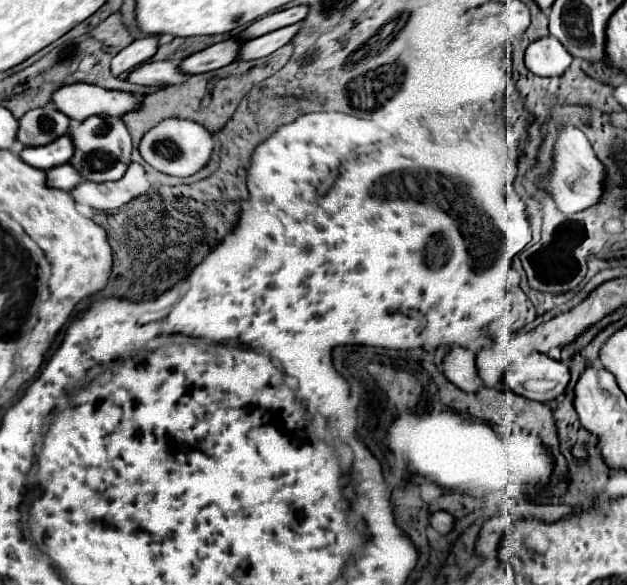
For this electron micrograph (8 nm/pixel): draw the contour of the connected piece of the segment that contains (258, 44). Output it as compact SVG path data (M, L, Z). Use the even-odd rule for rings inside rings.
M303 22L293 24L293 26L285 26L285 28L279 28L279 30L273 30L273 32L265 34L265 36L259 36L259 38L253 38L253 40L245 42L241 46L239 60L255 60L255 58L263 58L263 56L273 54L275 50L279 50L281 46L291 42L293 36L301 28L303 28Z

